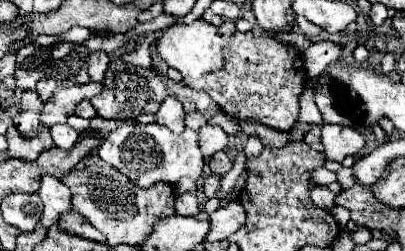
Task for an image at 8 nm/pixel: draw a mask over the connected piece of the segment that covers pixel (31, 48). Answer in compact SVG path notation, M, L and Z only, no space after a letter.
M28 44L16 52L16 84L20 90L32 90L38 80L46 76L48 66L52 64L52 46Z

